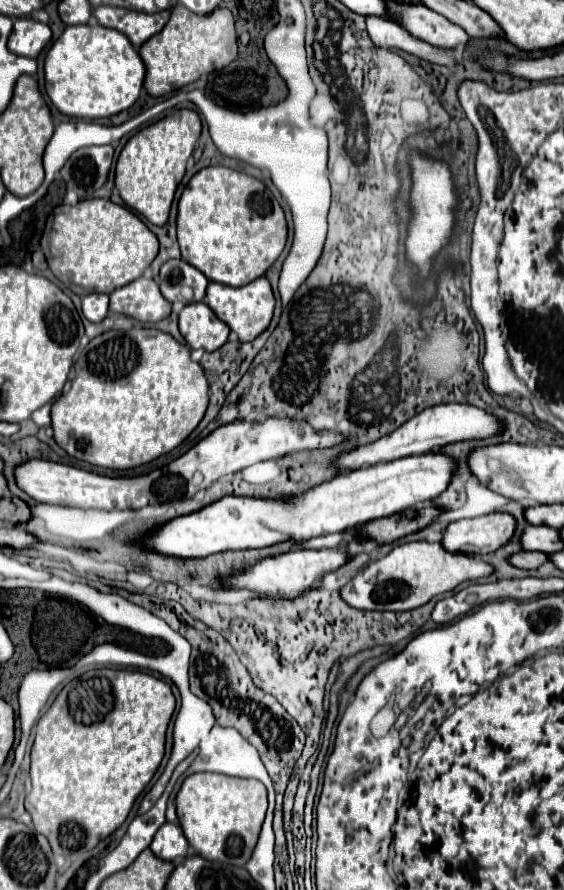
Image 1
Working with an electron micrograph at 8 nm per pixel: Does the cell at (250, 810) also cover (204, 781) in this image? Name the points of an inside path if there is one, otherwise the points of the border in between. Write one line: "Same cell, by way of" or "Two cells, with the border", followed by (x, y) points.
Same cell, by way of (244, 803)

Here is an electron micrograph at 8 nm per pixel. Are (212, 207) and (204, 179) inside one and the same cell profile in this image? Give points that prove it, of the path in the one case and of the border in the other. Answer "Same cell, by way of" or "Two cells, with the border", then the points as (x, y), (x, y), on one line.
Same cell, by way of (211, 202)

